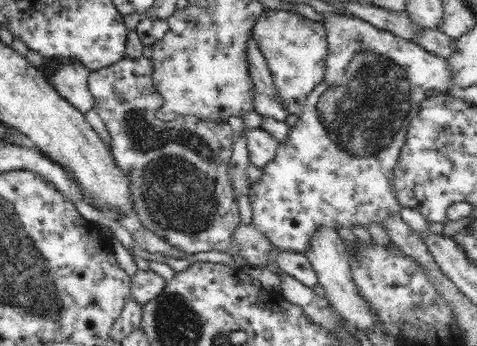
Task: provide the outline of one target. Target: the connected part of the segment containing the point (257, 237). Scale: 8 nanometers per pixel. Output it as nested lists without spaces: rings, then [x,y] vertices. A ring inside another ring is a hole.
[[[241,223],[237,228],[232,246],[232,253],[240,250],[242,256],[248,261],[249,266],[261,267],[268,264],[268,252],[270,251],[270,241],[257,232],[252,225],[246,226]]]

